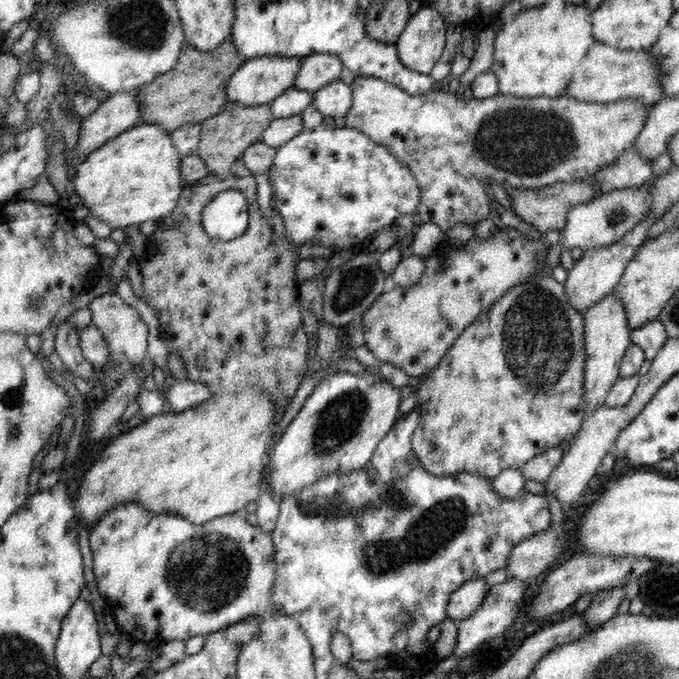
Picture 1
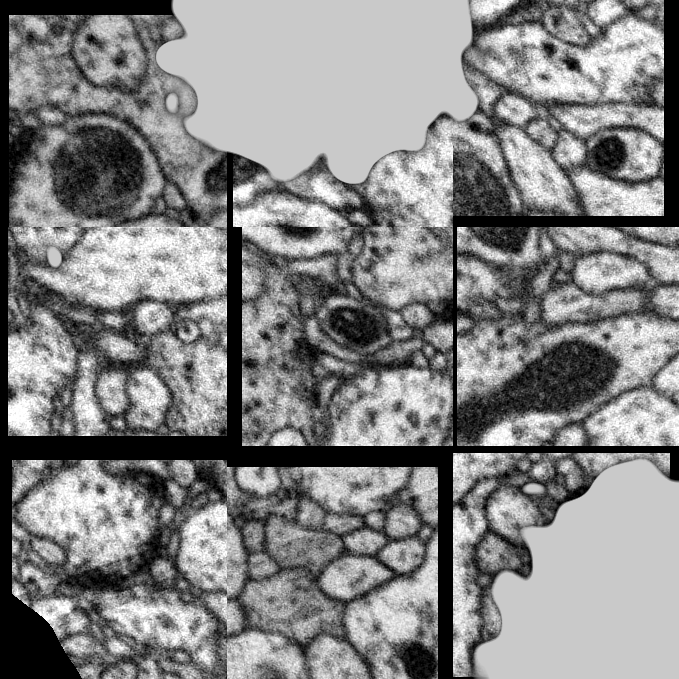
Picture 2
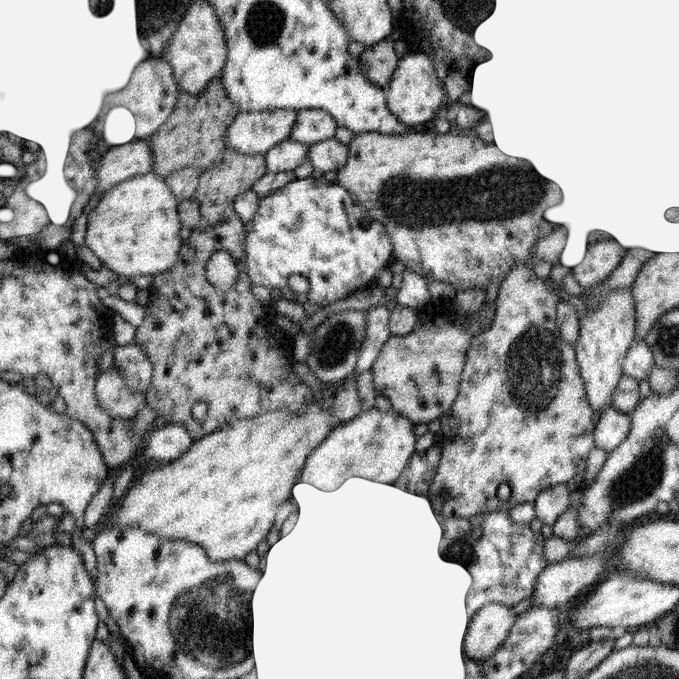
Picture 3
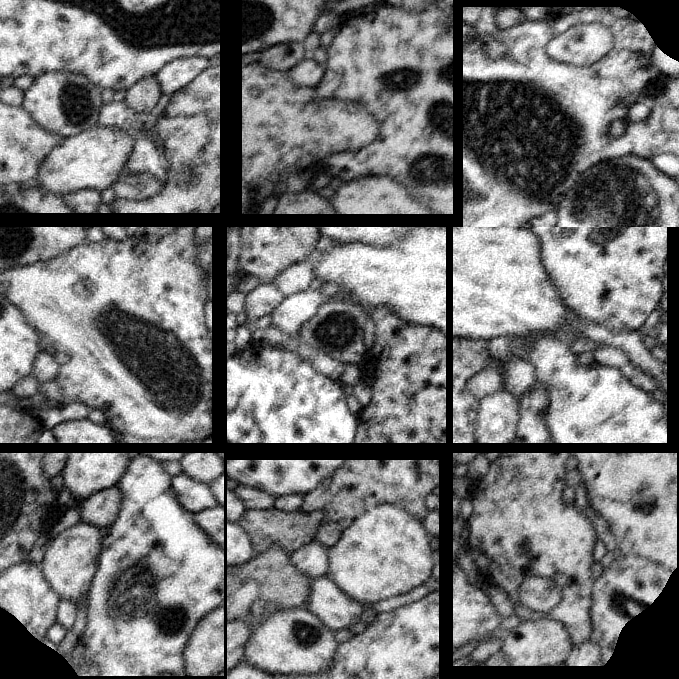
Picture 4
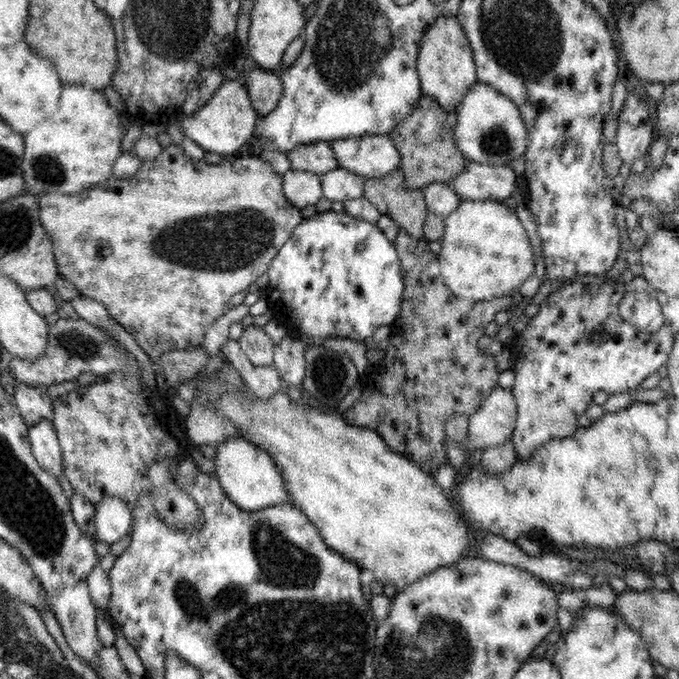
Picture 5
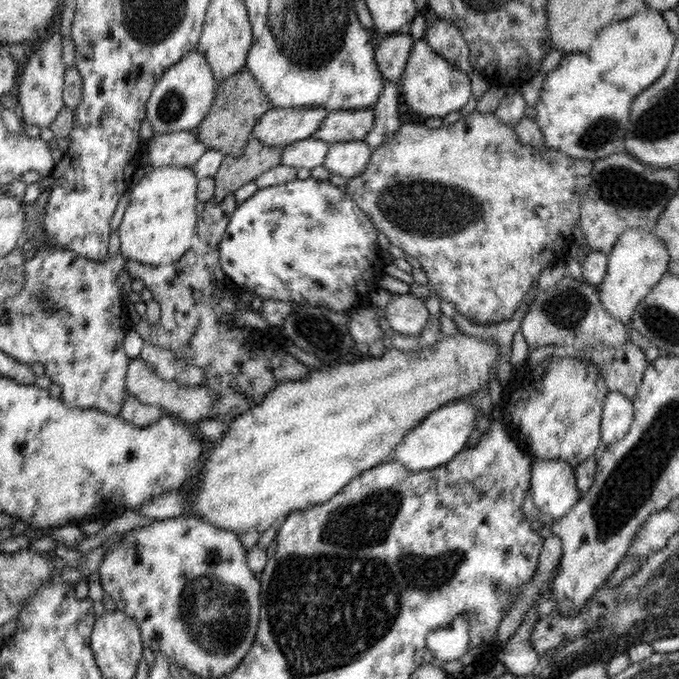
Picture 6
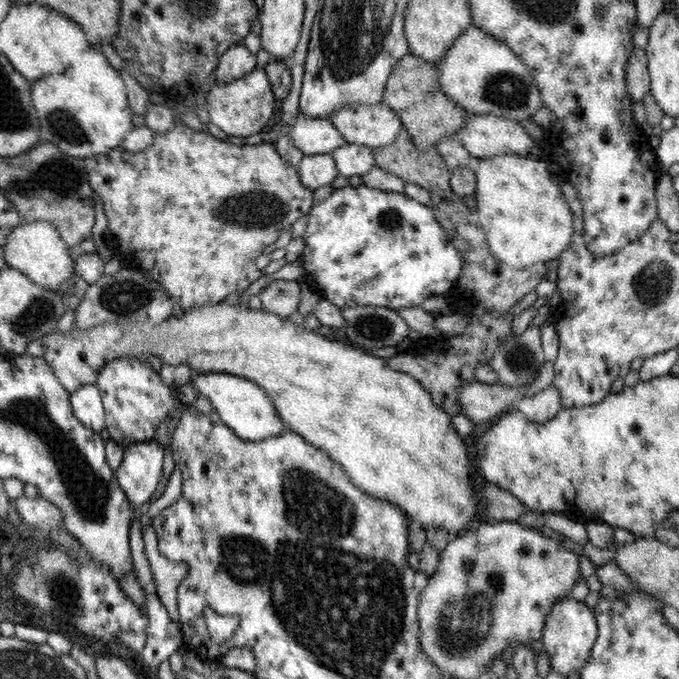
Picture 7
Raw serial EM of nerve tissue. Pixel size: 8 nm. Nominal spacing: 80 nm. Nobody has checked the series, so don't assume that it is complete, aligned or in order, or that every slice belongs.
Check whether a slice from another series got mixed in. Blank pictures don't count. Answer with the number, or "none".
none

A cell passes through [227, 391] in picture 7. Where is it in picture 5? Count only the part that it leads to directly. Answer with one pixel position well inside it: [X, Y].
[247, 475]

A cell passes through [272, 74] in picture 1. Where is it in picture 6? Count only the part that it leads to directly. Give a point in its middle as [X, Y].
[281, 127]

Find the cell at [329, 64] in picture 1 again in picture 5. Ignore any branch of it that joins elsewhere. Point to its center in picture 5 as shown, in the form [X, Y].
[316, 158]

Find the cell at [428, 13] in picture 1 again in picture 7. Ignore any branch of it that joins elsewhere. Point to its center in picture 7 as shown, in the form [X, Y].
[241, 109]

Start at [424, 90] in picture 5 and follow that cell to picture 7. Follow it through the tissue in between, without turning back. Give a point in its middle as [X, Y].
[434, 15]

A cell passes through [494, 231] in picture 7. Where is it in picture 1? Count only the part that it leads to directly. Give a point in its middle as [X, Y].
[134, 179]

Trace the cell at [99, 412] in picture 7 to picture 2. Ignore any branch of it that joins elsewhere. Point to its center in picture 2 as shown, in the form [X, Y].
[514, 108]

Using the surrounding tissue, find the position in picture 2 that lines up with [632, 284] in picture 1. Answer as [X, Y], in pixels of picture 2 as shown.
[582, 203]

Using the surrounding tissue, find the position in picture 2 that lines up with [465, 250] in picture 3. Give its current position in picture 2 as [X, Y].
[496, 345]

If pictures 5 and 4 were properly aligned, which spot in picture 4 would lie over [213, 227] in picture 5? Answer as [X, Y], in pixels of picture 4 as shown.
[147, 369]

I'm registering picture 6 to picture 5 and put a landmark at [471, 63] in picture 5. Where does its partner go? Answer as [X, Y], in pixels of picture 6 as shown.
[199, 39]

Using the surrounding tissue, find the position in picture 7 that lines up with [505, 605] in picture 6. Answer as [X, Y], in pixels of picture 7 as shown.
[175, 589]

